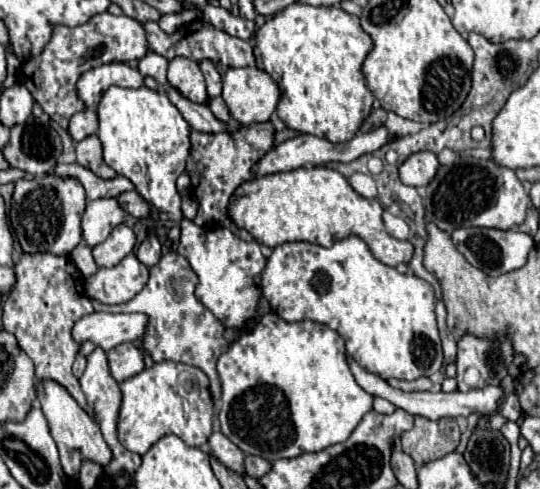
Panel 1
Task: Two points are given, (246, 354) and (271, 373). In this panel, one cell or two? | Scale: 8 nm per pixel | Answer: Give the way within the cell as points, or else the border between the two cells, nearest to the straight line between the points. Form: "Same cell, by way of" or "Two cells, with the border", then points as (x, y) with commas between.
Same cell, by way of (258, 362)

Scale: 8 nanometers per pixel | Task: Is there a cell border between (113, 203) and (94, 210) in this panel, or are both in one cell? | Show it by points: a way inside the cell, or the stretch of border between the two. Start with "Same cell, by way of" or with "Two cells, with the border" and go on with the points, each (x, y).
Same cell, by way of (104, 208)

